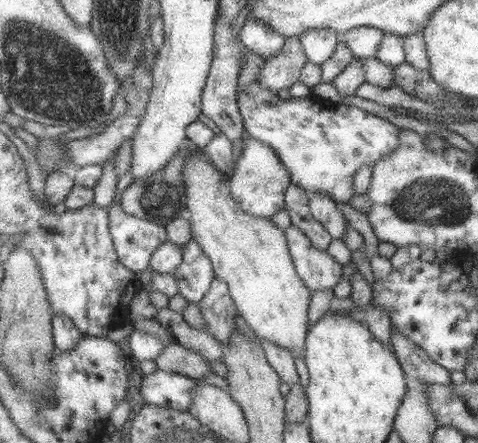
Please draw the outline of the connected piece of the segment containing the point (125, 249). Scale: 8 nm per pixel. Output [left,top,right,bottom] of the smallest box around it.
[107,198,168,274]

